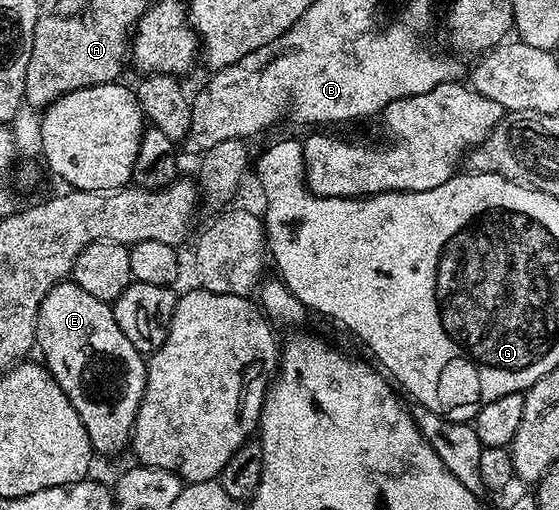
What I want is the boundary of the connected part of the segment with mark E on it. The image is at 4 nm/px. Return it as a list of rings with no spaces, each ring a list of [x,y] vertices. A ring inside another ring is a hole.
[[[61,281],[41,300],[35,345],[38,353],[43,353],[47,369],[77,408],[81,424],[89,432],[92,451],[96,455],[126,451],[147,387],[147,364],[129,336],[121,332],[114,309],[97,296],[89,296],[75,281]]]

